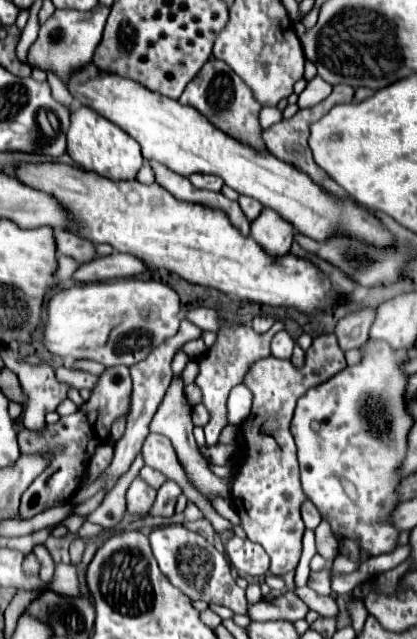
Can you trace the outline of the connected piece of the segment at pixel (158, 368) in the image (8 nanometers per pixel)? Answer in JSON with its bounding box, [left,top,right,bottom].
[105,321,203,489]

